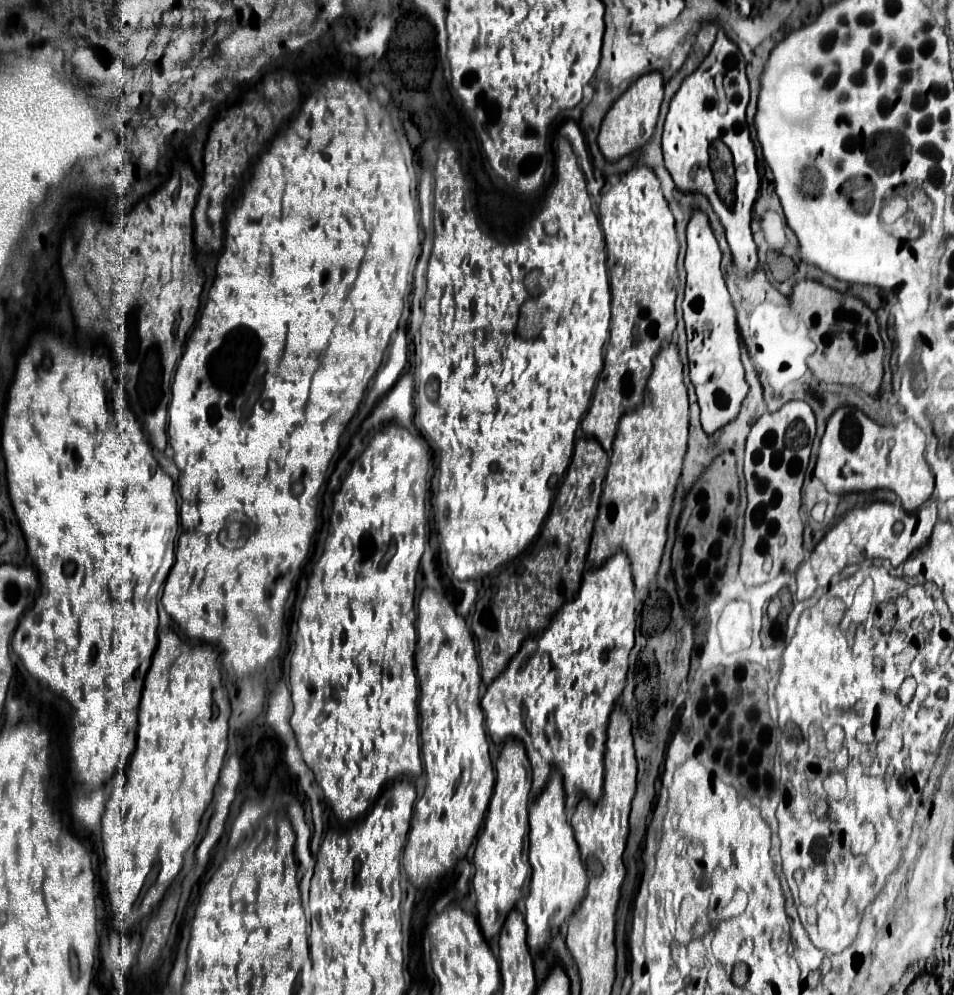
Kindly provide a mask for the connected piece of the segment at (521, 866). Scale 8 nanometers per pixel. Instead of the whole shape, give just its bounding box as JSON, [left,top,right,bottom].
[474,739,530,939]

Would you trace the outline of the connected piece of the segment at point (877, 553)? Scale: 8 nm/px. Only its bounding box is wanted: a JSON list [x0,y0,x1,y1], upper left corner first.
[796,497,938,601]

